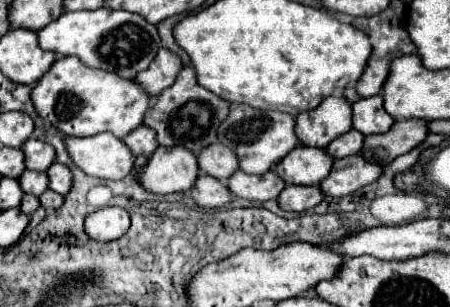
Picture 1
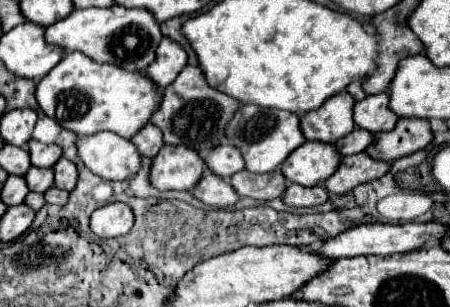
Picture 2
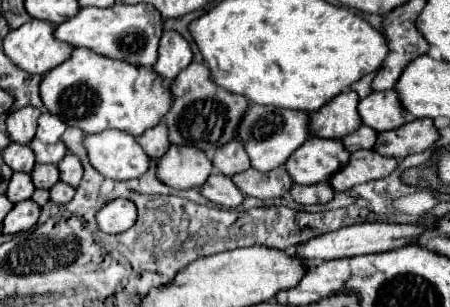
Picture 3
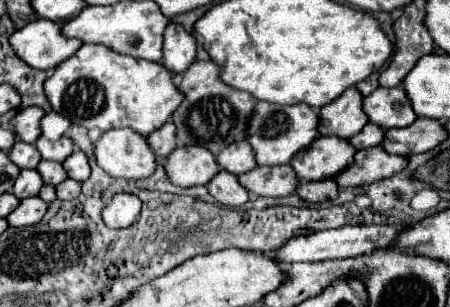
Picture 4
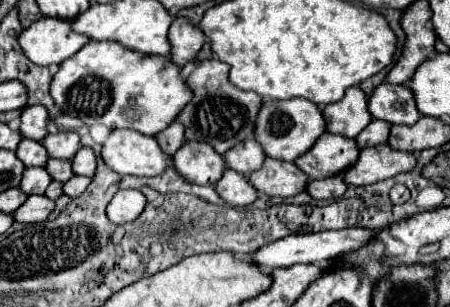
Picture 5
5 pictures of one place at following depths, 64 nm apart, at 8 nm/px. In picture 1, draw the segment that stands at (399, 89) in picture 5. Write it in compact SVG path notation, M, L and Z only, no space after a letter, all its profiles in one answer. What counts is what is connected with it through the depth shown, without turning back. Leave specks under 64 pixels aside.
M382 94L362 98L352 104L352 124L362 134L380 134L392 128L394 118L384 112L384 98Z

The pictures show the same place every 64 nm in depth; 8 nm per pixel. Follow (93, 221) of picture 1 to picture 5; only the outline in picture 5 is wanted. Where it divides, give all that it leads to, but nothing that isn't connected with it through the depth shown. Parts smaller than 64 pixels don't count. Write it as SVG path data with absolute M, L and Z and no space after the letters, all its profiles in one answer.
M128 188L128 190L118 190L114 198L110 200L106 214L114 224L124 224L136 220L146 206L146 196L140 190Z

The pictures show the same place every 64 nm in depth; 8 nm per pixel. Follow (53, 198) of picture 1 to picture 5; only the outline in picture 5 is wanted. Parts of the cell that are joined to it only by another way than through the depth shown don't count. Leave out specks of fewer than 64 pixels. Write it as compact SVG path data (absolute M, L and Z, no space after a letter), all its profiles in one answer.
M72 176L72 180L68 180L64 184L64 194L68 194L70 198L80 196L88 186L90 186L90 176Z

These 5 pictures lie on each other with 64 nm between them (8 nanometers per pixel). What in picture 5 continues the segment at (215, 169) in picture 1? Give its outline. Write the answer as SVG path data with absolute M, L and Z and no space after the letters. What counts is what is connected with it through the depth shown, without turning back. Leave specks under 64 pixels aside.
M244 140L240 144L236 144L234 148L230 148L226 154L226 164L228 168L240 172L240 174L252 174L254 170L260 170L264 164L264 148L260 148L260 144L256 144L256 140Z

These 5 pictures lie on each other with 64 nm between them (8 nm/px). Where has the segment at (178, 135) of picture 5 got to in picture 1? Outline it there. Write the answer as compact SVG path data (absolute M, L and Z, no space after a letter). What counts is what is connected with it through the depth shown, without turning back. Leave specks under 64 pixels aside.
M138 126L134 132L130 132L126 138L124 138L126 146L134 152L134 156L146 156L150 158L158 144L156 144L156 132L152 132L152 128L148 126Z

